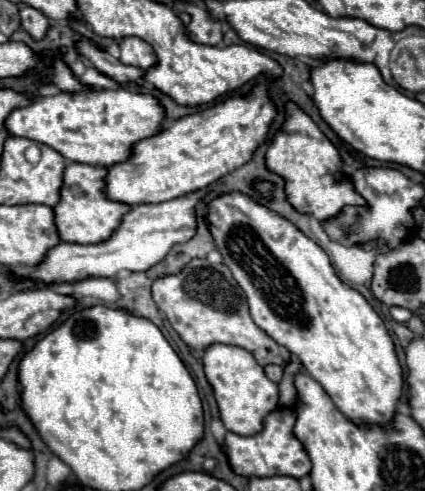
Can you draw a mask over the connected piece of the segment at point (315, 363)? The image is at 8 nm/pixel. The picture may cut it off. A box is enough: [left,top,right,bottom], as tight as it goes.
[206,191,402,423]

